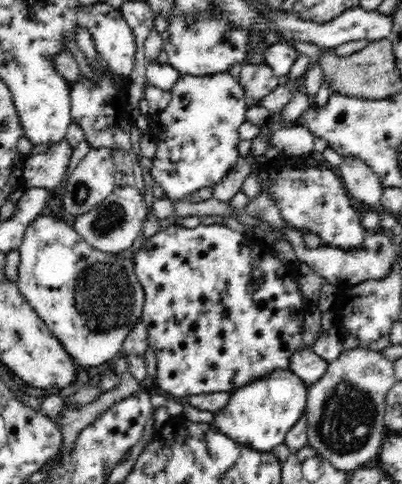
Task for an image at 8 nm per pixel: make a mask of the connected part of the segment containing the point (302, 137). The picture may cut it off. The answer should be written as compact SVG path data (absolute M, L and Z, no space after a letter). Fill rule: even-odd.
M295 124L292 127L273 128L269 137L271 146L279 148L284 156L301 156L314 153L313 133L306 126Z

